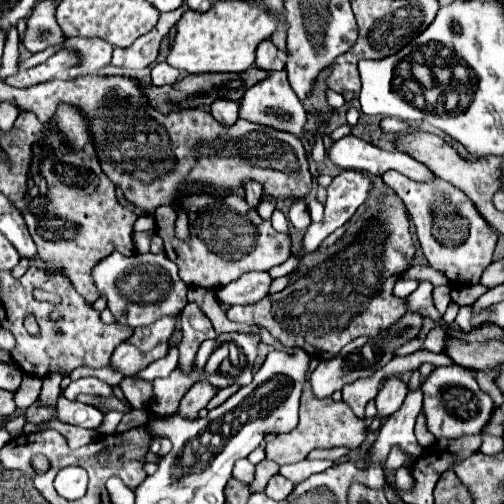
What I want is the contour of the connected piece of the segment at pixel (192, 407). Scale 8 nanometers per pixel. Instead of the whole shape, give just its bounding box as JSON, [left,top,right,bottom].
[177,380,217,420]

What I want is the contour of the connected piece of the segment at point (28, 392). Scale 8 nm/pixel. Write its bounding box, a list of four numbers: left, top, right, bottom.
[17,374,41,412]

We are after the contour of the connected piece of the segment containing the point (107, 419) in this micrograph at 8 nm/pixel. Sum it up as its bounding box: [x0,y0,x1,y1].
[98,411,123,436]

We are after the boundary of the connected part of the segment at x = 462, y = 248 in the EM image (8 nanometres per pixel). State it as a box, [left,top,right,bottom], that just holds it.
[383,170,497,286]

